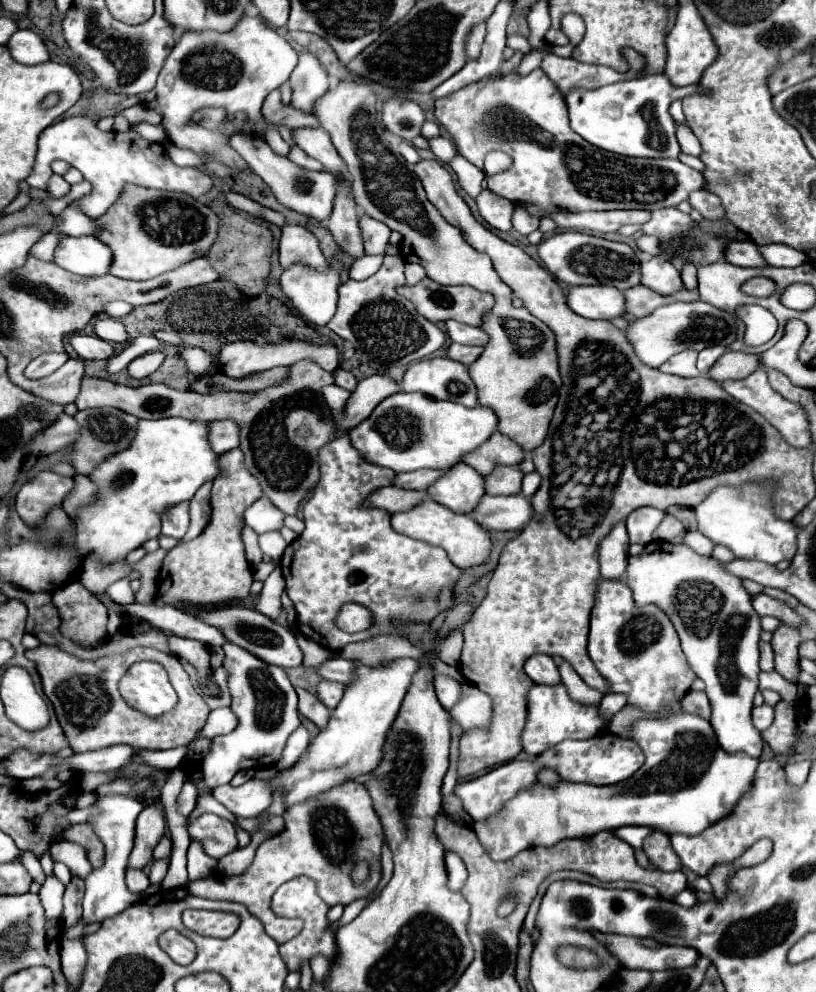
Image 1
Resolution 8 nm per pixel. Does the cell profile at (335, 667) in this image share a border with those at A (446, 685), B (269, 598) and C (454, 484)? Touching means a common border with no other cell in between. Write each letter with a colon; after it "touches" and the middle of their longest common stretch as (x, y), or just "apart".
A: apart
B: apart
C: apart

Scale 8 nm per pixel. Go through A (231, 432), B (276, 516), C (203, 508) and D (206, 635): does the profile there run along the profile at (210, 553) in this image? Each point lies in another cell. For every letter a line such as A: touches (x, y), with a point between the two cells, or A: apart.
A: touches (228, 450)
B: touches (247, 507)
C: touches (209, 519)
D: touches (171, 605)

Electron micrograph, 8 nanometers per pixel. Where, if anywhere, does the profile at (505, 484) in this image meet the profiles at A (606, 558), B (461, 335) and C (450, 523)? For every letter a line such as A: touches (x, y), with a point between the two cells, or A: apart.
A: apart
B: apart
C: apart

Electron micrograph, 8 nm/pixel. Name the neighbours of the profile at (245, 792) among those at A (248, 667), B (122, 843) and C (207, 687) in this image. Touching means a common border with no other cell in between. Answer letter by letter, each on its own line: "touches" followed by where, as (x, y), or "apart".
A: touches (220, 785)
B: apart
C: apart

